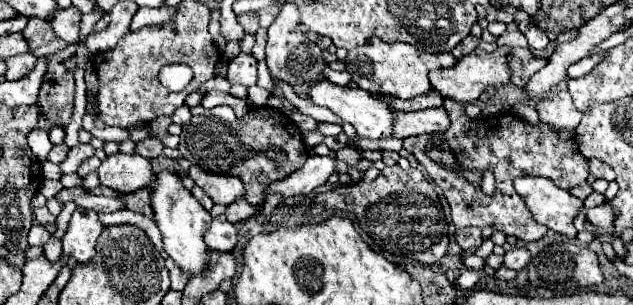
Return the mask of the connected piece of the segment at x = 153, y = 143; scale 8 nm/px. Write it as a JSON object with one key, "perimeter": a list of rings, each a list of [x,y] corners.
{"perimeter":[[[148,137],[148,139],[140,141],[140,143],[136,143],[136,153],[140,153],[146,159],[160,157],[162,155],[162,149],[164,149],[164,145],[158,139],[154,139],[154,137]]]}

